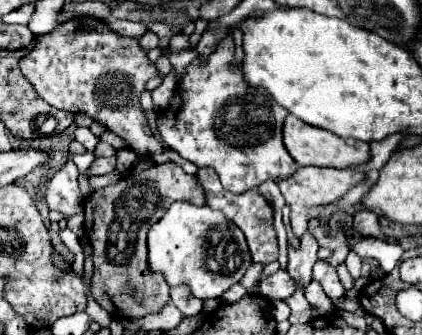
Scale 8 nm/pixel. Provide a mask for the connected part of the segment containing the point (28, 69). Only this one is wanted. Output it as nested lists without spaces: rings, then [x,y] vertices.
[[[79,17],[59,23],[51,33],[37,35],[35,47],[21,59],[21,73],[31,81],[35,91],[55,109],[69,113],[85,113],[97,123],[103,123],[107,131],[123,139],[127,149],[131,149],[139,159],[147,159],[165,151],[163,143],[153,135],[147,125],[147,115],[141,109],[141,93],[147,89],[147,81],[159,77],[157,67],[149,61],[147,51],[139,45],[137,37],[125,37],[115,33],[105,21],[95,17]]]

